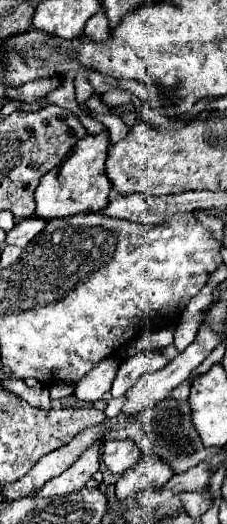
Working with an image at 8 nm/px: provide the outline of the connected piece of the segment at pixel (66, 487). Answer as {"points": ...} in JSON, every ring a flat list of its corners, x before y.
{"points":[[100,441,90,445,60,477,54,477,54,481,48,481,34,495,52,497,52,495,70,493,74,489,82,489,98,471,98,467,100,467]]}

